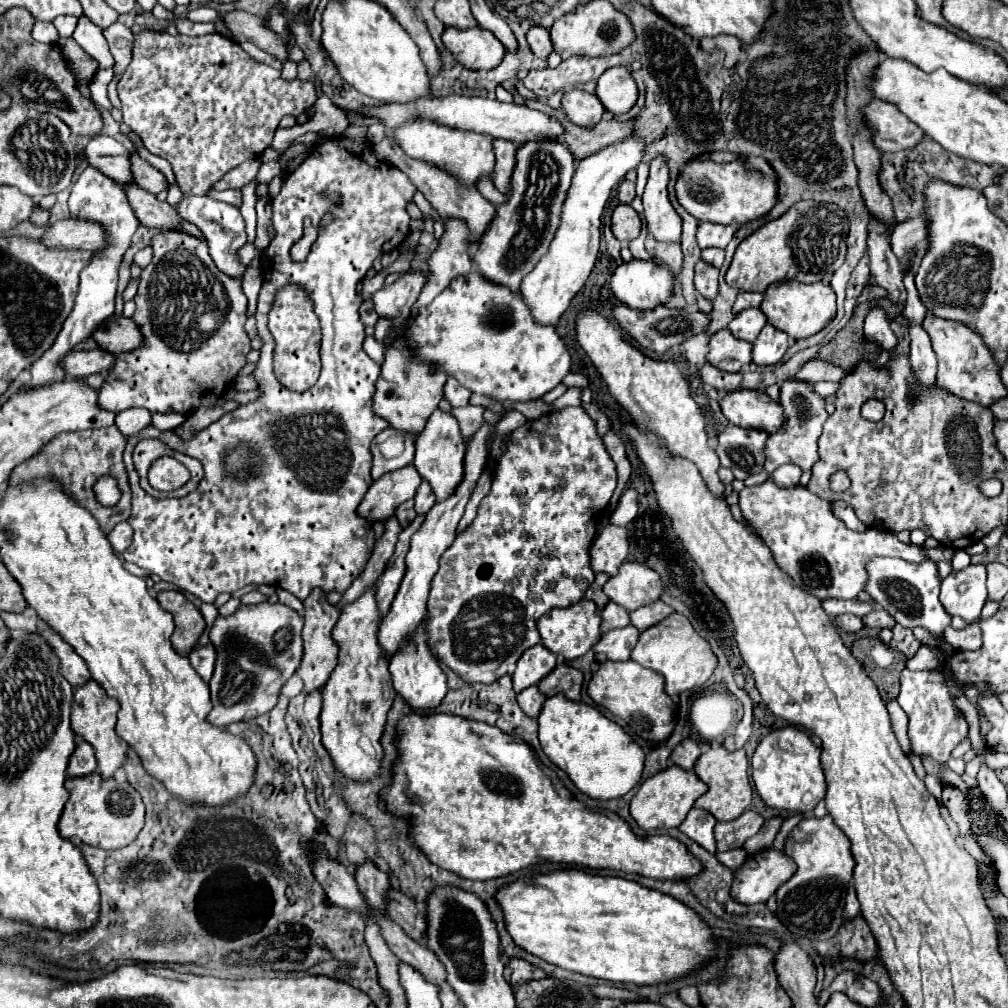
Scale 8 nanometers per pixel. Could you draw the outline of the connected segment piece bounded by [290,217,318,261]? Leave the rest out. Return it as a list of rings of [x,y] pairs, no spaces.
[[[310,218],[304,219],[304,235],[290,251],[293,260],[302,261],[308,256],[311,246],[318,236],[318,229],[311,224]]]

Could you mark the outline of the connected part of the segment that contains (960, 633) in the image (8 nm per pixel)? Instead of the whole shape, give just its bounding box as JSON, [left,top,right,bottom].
[946,622,982,650]

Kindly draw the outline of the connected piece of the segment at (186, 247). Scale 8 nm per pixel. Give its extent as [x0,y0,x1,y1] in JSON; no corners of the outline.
[98,230,250,414]

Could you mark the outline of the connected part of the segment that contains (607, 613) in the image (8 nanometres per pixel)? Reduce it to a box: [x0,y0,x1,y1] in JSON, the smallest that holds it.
[602,602,630,632]

